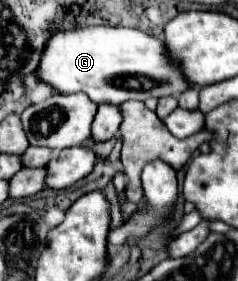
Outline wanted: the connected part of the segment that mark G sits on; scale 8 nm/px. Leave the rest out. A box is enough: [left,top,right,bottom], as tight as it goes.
[36,26,190,106]

